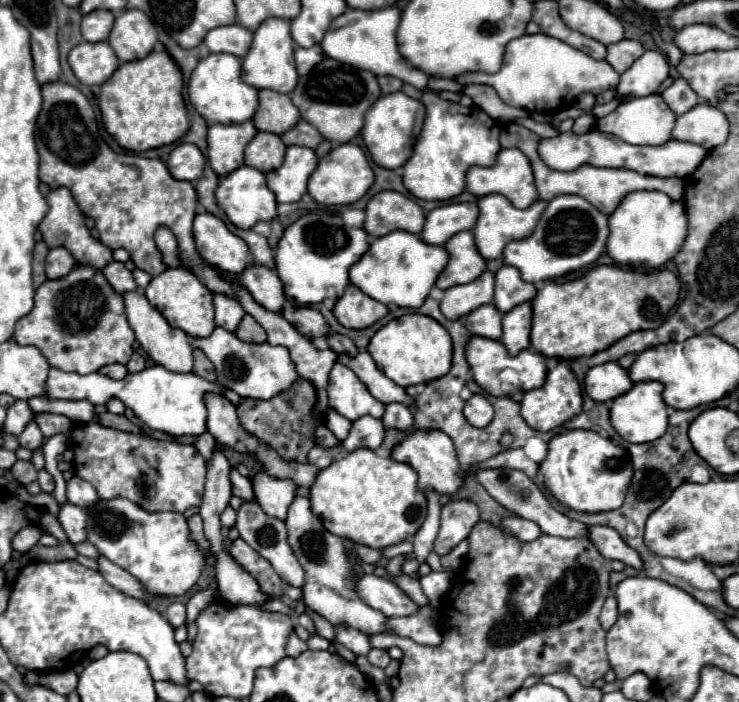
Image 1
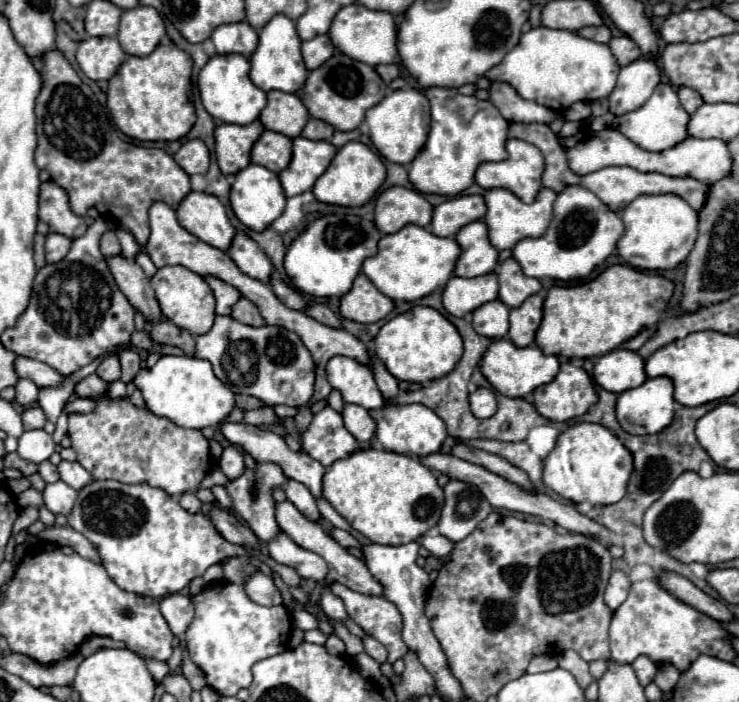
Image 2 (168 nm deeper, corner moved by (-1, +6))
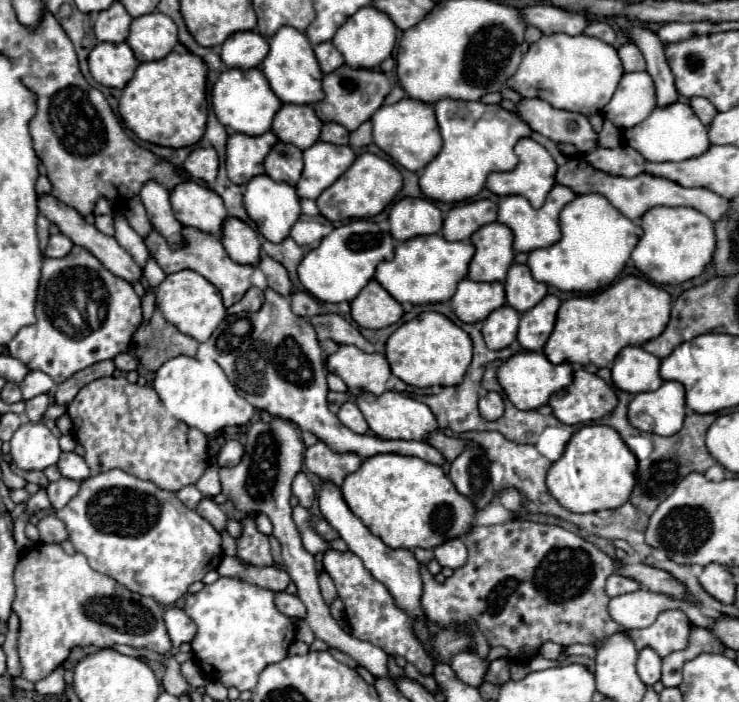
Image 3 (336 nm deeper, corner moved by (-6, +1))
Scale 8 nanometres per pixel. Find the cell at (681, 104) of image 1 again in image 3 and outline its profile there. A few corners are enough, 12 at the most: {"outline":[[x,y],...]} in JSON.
{"outline":[[692,97],[690,107],[694,109],[704,125],[716,115],[714,107],[704,97]]}

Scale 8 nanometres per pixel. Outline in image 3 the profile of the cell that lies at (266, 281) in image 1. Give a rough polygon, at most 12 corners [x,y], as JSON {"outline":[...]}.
{"outline":[[226,219],[220,241],[232,261],[260,263],[260,239],[240,219]]}

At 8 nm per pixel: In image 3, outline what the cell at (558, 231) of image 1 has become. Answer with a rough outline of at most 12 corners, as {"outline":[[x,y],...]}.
{"outline":[[598,193],[560,213],[562,239],[528,253],[540,283],[608,287],[642,237]]}

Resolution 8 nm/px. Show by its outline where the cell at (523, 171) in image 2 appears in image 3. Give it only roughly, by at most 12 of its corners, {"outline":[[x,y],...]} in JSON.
{"outline":[[520,139],[512,171],[490,173],[494,195],[522,195],[540,209],[556,163],[542,145]]}

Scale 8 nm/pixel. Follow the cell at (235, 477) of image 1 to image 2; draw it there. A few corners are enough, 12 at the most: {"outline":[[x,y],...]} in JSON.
{"outline":[[227,446],[219,458],[219,468],[227,478],[243,474],[243,452]]}

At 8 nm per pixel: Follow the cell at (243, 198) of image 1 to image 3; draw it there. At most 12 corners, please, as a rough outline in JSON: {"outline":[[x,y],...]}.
{"outline":[[268,175],[246,183],[244,209],[280,243],[300,217],[292,185]]}

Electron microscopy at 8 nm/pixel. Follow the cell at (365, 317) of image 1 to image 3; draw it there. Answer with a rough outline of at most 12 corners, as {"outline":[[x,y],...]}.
{"outline":[[370,281],[350,303],[352,319],[382,329],[402,317],[402,305]]}

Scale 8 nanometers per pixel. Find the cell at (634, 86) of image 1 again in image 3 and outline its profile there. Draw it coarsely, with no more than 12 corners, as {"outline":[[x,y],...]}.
{"outline":[[646,71],[624,73],[602,115],[620,129],[656,107]]}

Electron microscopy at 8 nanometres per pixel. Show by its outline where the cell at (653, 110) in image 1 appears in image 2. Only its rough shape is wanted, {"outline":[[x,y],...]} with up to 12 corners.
{"outline":[[659,84],[637,110],[617,116],[643,150],[683,142],[689,114],[677,90]]}

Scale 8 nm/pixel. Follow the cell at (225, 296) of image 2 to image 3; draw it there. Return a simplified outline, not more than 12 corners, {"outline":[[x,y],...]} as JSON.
{"outline":[[184,227],[190,247],[170,251],[146,237],[166,275],[192,269],[220,291],[226,309],[252,287],[254,267],[234,263],[214,235]]}

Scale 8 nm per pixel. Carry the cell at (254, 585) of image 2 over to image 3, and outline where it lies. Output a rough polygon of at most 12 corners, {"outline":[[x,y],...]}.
{"outline":[[278,591],[274,605],[292,619],[302,619],[306,607],[296,595]]}

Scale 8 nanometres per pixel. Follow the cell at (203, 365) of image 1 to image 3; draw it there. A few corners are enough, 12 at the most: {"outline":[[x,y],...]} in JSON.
{"outline":[[156,307],[132,337],[138,361],[158,371],[172,357],[194,357],[198,341],[166,323]]}

